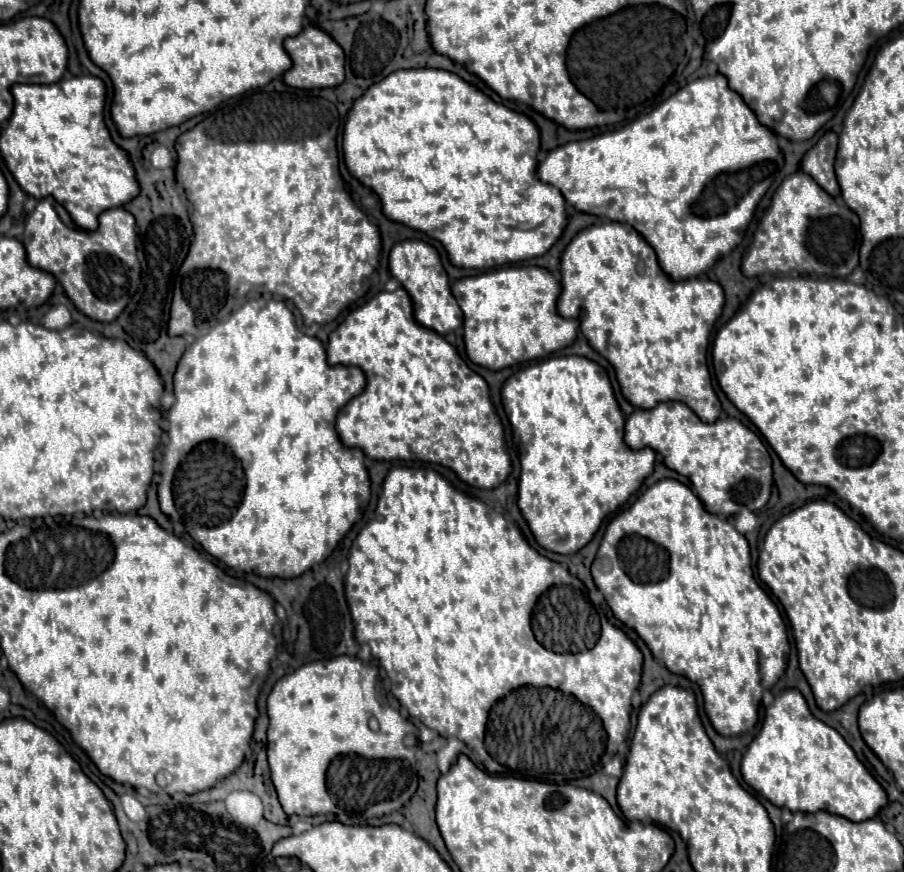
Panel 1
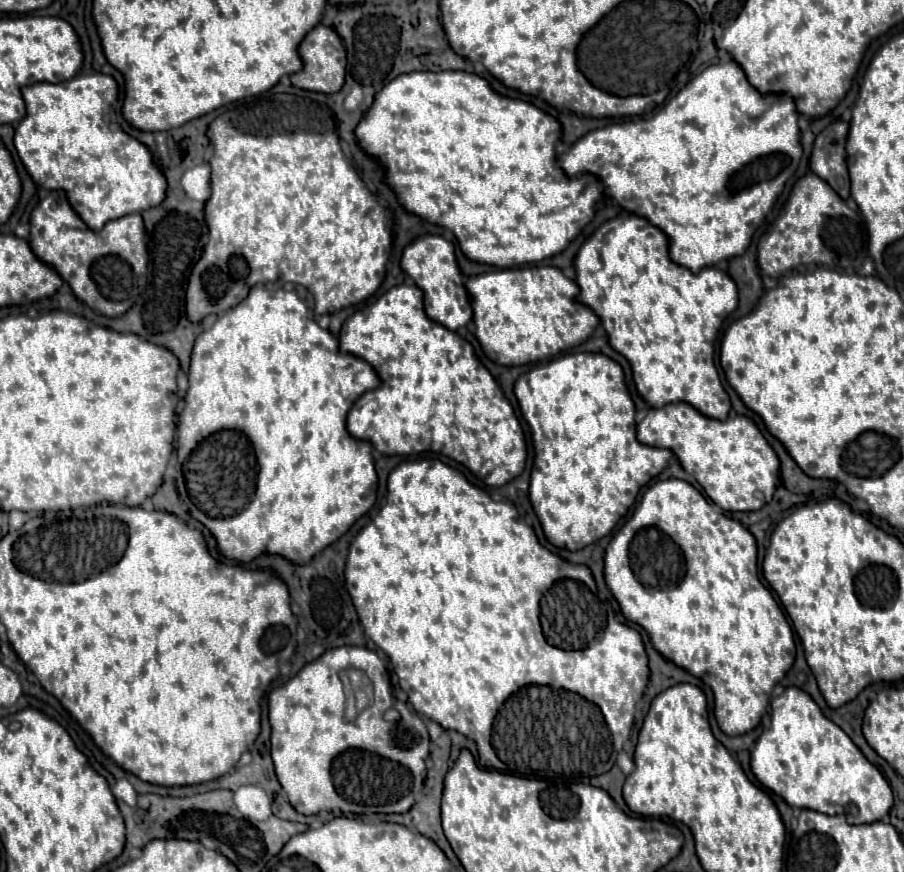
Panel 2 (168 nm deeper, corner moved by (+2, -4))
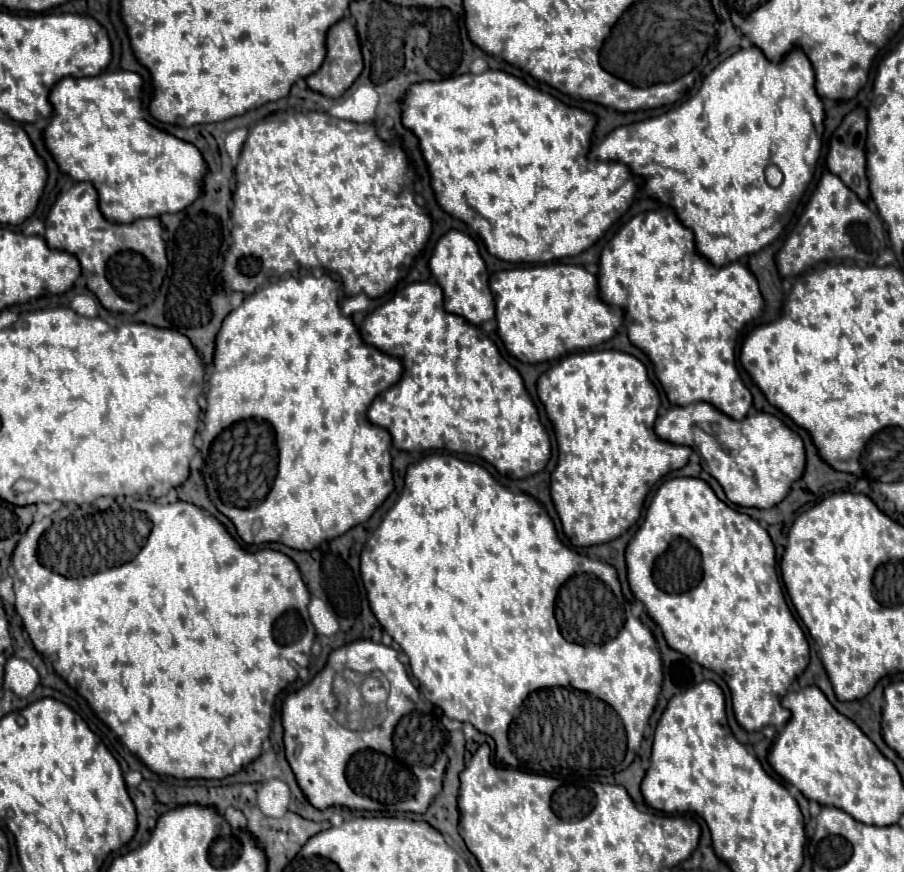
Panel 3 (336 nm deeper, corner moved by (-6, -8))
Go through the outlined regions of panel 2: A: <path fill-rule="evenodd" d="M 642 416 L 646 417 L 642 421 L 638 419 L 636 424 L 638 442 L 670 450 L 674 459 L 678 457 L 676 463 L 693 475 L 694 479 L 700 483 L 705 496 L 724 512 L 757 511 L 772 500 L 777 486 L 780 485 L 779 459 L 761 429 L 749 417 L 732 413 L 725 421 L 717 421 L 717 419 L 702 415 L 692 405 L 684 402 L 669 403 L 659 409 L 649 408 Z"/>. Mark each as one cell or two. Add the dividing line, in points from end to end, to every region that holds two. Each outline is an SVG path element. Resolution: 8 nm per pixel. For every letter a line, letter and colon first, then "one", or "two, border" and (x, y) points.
A: one

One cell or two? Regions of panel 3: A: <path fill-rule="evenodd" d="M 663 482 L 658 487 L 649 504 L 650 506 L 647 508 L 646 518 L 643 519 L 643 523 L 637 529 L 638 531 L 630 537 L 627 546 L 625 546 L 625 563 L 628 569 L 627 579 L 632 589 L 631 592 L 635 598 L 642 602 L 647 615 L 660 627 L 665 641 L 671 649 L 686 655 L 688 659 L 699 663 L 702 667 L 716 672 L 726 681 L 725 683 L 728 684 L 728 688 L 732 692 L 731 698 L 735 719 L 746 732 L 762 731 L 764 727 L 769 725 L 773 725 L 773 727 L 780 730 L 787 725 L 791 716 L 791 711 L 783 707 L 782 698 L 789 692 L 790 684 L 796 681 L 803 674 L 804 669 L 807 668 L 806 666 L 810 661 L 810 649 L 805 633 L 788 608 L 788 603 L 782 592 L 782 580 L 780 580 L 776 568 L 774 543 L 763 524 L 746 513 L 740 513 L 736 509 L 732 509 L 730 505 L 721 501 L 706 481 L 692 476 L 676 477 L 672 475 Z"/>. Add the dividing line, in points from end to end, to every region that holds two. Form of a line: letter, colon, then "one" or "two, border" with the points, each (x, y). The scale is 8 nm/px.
A: one

